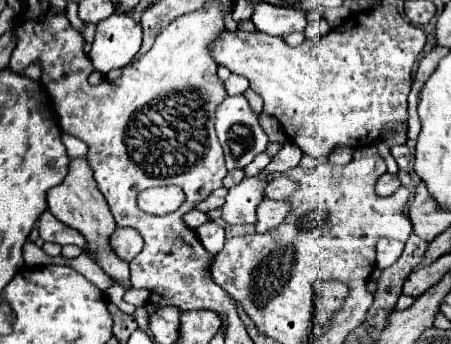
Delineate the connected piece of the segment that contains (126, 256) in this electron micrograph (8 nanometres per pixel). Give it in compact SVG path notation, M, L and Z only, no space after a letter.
M117 228L111 234L111 246L121 260L131 262L143 250L143 238L133 228Z

